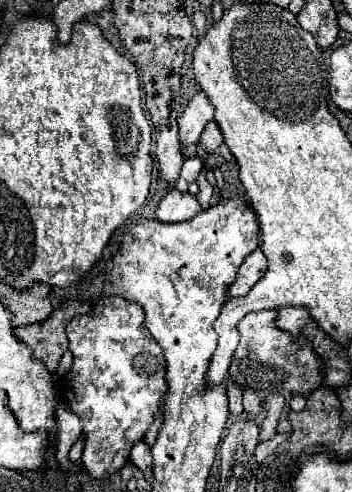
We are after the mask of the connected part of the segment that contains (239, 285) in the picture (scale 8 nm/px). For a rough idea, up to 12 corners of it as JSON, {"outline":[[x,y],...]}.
{"outline":[[255,249],[241,263],[231,297],[243,297],[263,277],[267,259]]}

